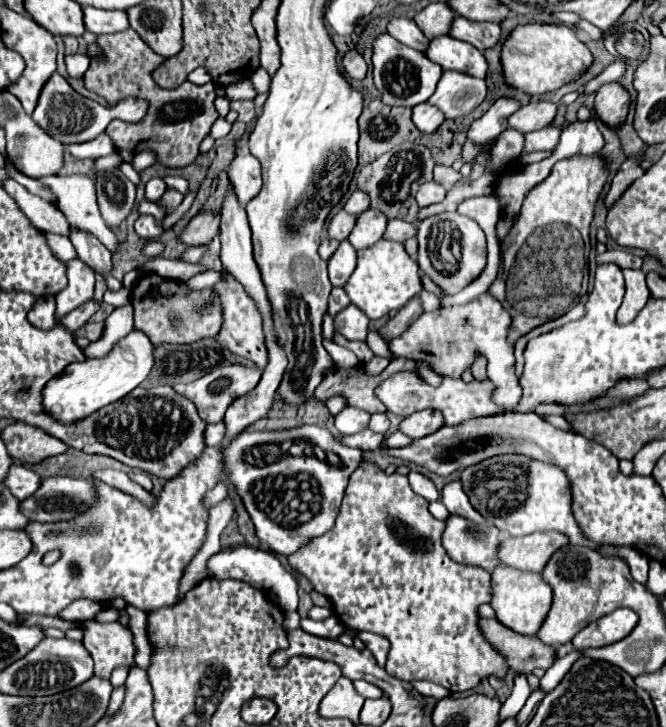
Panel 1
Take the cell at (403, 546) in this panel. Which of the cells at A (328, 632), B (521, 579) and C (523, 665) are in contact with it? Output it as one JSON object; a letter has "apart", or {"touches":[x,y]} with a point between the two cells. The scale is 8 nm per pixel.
{"A":{"touches":[340,619]},"B":{"touches":[493,588]},"C":{"touches":[493,646]}}

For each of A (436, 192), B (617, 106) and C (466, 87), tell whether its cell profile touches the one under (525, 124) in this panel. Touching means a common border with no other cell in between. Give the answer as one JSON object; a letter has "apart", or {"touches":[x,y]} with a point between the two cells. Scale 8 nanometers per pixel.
{"A":"apart","B":"apart","C":"apart"}

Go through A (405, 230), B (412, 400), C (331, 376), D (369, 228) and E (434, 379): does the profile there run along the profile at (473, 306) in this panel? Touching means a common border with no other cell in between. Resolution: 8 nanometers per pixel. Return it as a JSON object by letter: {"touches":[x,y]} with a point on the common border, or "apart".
{"A":"apart","B":{"touches":[494,394]},"C":{"touches":[404,358]},"D":"apart","E":{"touches":[430,367]}}

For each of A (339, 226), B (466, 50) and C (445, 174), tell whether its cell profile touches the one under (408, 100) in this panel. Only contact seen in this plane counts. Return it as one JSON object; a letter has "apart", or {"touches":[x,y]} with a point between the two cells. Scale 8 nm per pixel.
{"A":"apart","B":{"touches":[433,61]},"C":"apart"}

